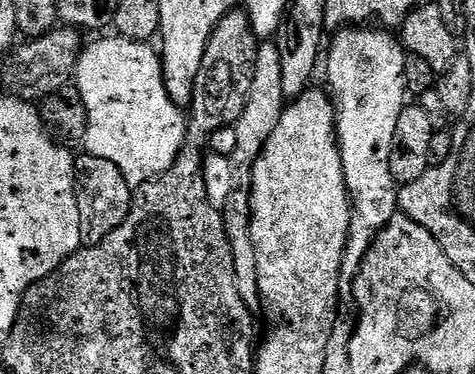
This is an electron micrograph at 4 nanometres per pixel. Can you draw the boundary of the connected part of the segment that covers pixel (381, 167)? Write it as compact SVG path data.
M342 28L332 35L333 43L328 43L329 67L325 74L329 77L328 89L335 103L337 120L337 146L341 149L341 163L345 187L349 189L349 200L353 208L349 235L345 240L345 251L341 261L341 278L339 290L349 296L353 292L353 281L357 279L359 268L371 248L371 244L387 223L399 210L399 183L391 176L389 157L391 144L395 144L395 124L407 105L405 88L405 60L407 51L396 33L381 32L376 34L373 28Z

